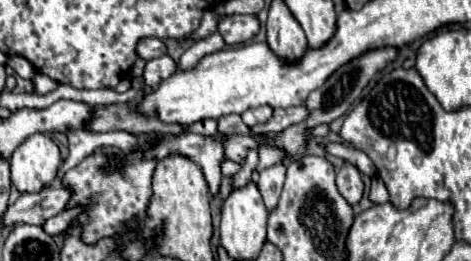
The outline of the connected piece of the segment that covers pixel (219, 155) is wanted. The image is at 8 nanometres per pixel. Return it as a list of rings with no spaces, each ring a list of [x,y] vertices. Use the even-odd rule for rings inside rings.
[[[181,135],[181,137],[167,137],[159,143],[155,143],[151,149],[143,151],[143,157],[147,159],[163,159],[167,155],[181,155],[191,157],[201,169],[207,179],[209,191],[213,197],[219,195],[221,189],[221,161],[223,161],[223,147],[221,139],[205,137],[205,135]]]

